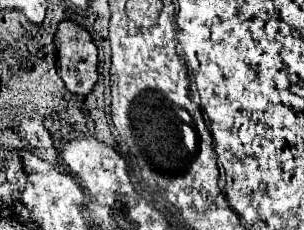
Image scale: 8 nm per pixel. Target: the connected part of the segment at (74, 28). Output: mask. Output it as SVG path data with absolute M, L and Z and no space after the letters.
M64 20L54 38L58 50L58 72L66 90L74 94L92 92L98 80L98 50L90 34L76 22Z

